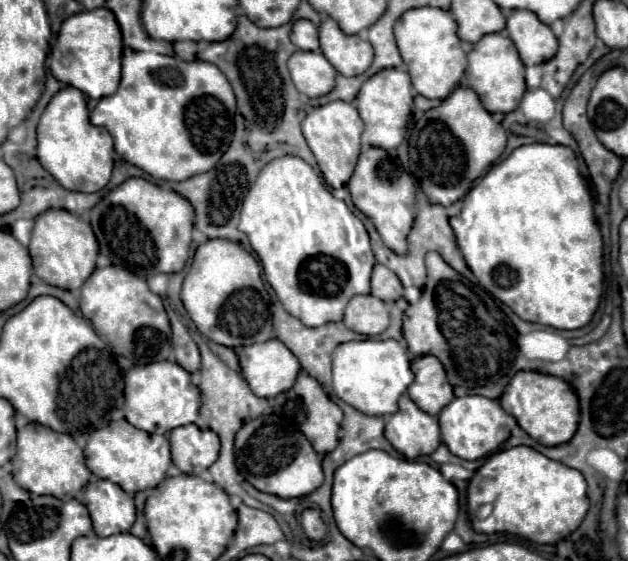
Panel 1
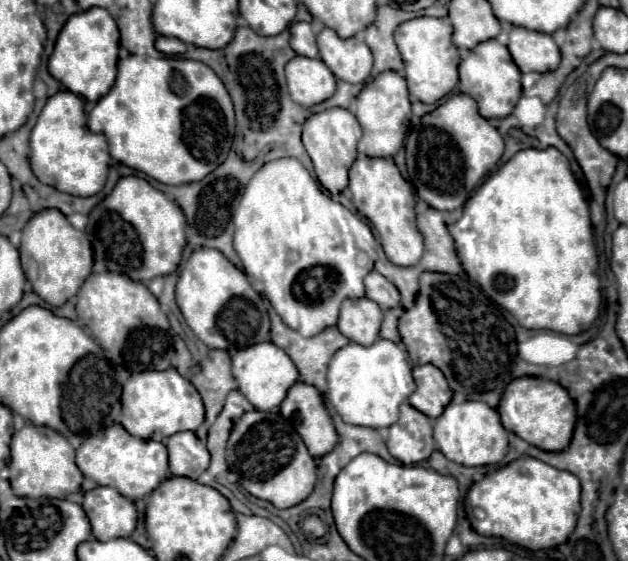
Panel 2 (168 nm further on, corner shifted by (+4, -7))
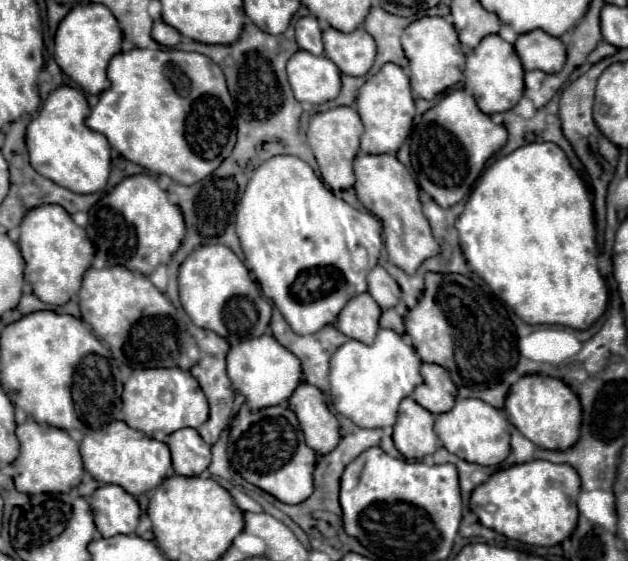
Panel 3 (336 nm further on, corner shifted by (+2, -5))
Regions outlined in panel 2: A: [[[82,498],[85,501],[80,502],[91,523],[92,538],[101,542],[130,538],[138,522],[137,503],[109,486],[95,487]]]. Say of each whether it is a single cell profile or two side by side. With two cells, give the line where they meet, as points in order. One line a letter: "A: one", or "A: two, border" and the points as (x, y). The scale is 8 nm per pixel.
A: one

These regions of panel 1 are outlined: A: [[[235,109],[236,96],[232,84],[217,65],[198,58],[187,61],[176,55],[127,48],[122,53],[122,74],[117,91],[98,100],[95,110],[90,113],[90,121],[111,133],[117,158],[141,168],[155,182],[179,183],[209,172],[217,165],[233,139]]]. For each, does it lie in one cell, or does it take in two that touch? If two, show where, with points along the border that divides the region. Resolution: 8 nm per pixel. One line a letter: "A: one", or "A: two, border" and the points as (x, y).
A: one

